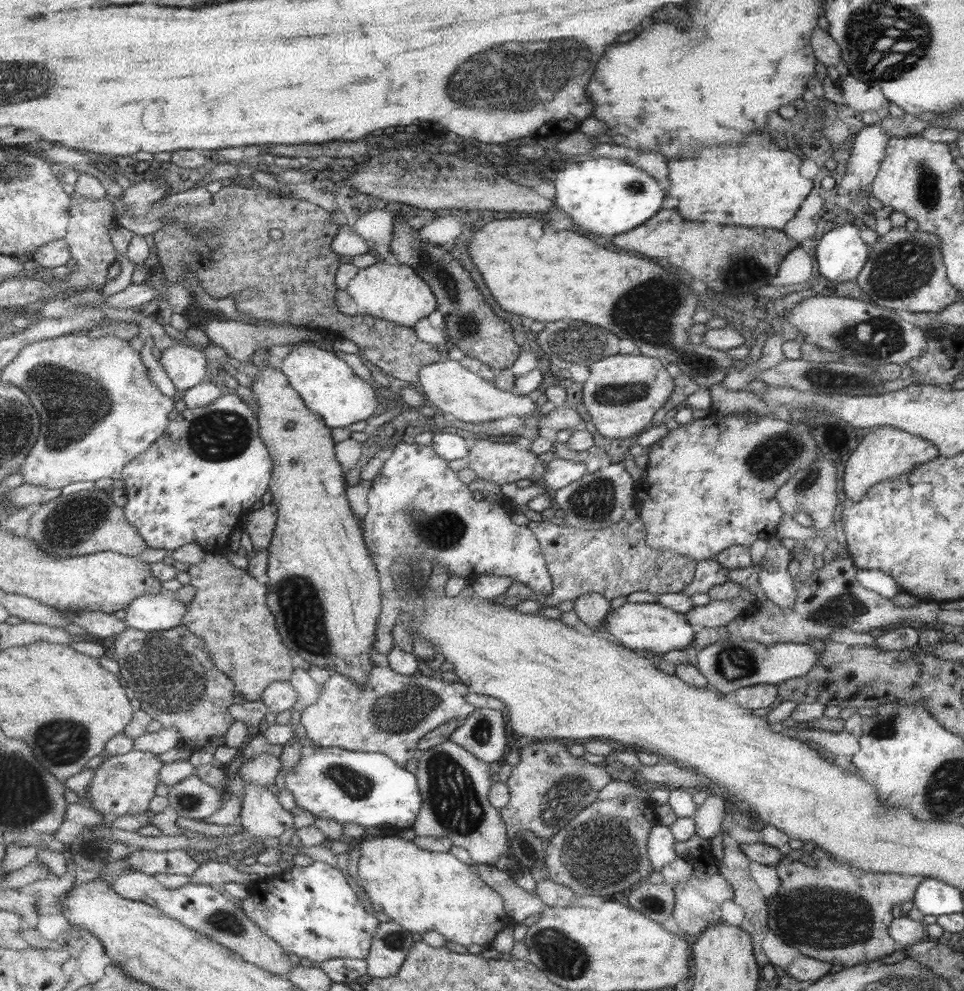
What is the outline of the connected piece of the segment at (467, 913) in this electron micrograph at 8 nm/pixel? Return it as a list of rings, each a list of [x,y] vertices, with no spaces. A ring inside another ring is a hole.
[[[394,833],[384,837],[365,837],[359,849],[361,854],[357,867],[358,880],[373,906],[386,914],[391,921],[404,926],[412,933],[422,935],[429,930],[435,930],[464,947],[478,944],[487,948],[505,926],[515,923],[507,914],[504,898],[485,883],[470,866],[457,860],[449,852],[423,850],[413,840],[404,840],[396,837]]]

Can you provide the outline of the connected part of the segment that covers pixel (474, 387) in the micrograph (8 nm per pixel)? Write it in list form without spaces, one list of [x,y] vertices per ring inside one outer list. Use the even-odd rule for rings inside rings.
[[[443,359],[424,366],[419,371],[421,382],[418,386],[427,403],[439,408],[440,412],[451,413],[457,424],[470,427],[482,422],[499,420],[513,415],[534,416],[536,422],[541,415],[535,414],[535,403],[529,396],[517,396],[512,391],[503,391],[495,387],[494,382],[483,380],[475,370],[465,368],[460,361]]]

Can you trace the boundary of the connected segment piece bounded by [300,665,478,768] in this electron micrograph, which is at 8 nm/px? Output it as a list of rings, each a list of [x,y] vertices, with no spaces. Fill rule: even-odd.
[[[374,665],[370,680],[366,684],[356,684],[350,678],[334,673],[329,681],[322,685],[321,696],[301,712],[300,723],[305,728],[305,735],[319,747],[339,747],[349,751],[367,753],[379,752],[392,758],[399,766],[405,768],[409,760],[417,758],[420,752],[420,742],[426,734],[439,729],[451,720],[466,720],[478,709],[468,700],[470,688],[467,683],[445,682],[445,680],[424,676],[420,671],[414,675],[399,674],[390,666]]]

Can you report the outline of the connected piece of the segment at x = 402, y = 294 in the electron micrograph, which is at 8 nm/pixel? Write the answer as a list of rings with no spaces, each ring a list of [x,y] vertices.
[[[380,262],[360,269],[348,283],[348,293],[362,309],[365,318],[375,317],[399,326],[414,327],[419,321],[438,310],[434,290],[418,275],[412,266],[398,262]]]

